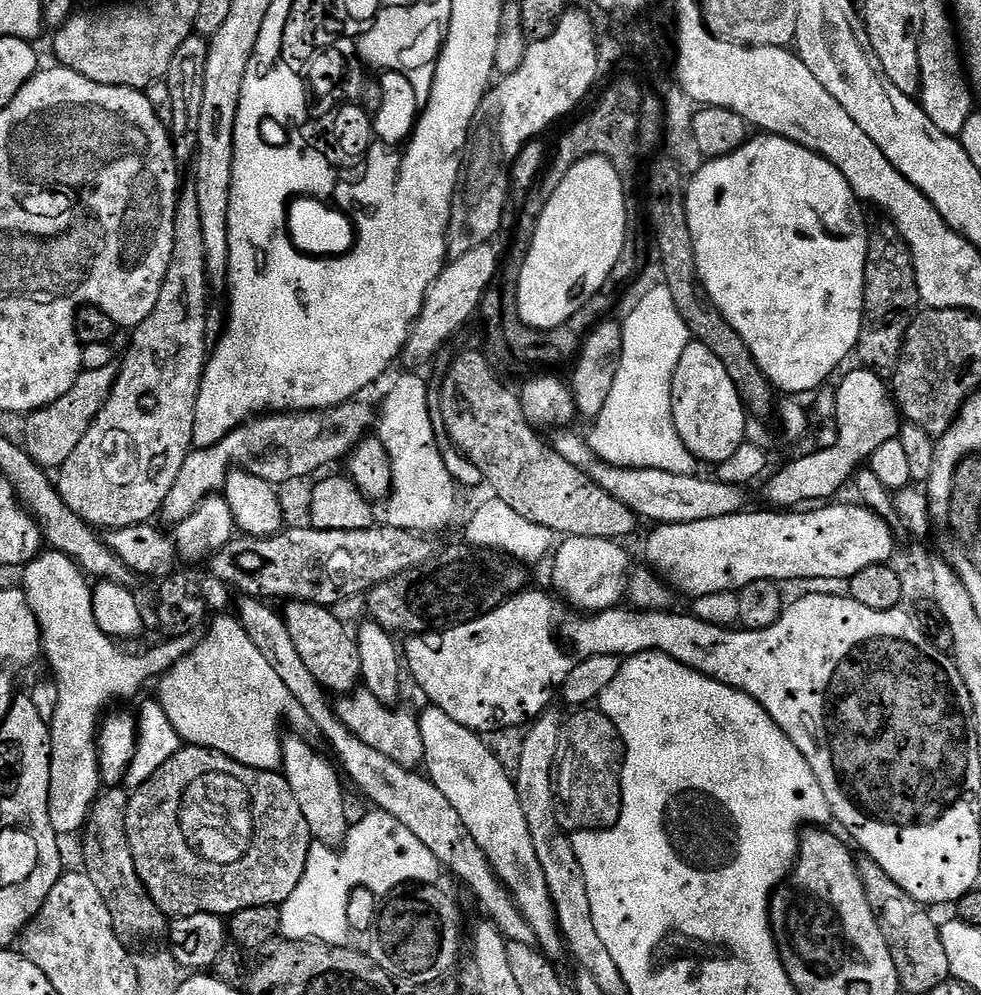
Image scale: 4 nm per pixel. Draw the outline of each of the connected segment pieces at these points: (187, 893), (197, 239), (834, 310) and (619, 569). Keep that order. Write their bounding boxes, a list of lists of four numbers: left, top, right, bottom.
[[125,746,314,918],[58,182,210,530],[686,134,870,394],[552,536,633,613]]

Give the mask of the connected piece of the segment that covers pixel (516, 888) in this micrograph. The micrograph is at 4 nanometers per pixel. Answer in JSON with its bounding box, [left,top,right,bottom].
[418,706,562,948]

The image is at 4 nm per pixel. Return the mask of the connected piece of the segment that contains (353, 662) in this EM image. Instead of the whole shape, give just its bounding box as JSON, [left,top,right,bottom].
[282,600,362,693]

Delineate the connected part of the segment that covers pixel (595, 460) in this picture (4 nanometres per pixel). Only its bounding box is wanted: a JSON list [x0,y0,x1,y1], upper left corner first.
[550,430,749,524]

